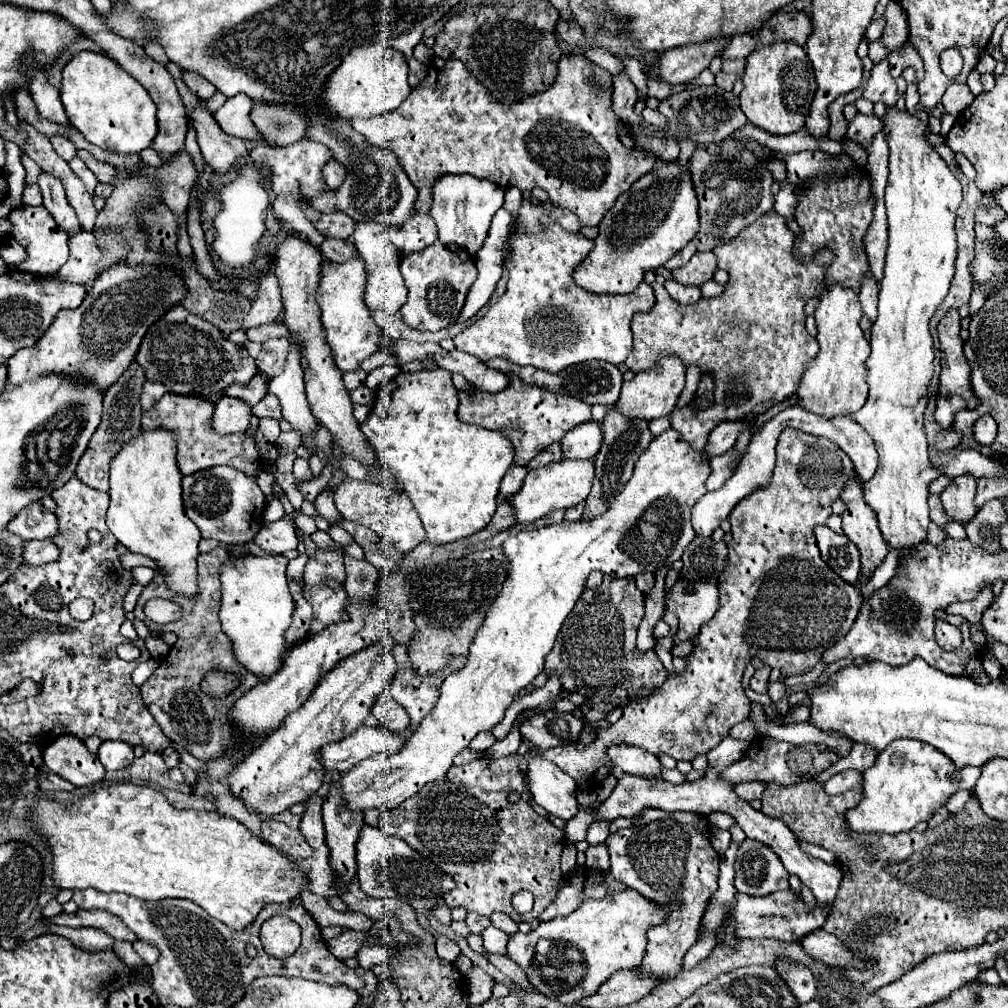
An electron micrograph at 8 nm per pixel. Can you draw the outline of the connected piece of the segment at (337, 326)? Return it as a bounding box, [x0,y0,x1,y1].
[317,256,393,372]

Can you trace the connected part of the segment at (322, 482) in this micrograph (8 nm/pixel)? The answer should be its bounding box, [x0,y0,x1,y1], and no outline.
[297,468,331,502]

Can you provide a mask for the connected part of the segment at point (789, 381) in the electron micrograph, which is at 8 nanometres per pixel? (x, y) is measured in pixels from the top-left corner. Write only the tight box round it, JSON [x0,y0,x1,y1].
[625,210,825,448]

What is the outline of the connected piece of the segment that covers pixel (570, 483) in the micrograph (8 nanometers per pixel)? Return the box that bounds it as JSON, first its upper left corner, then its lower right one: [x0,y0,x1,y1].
[509,460,595,524]

